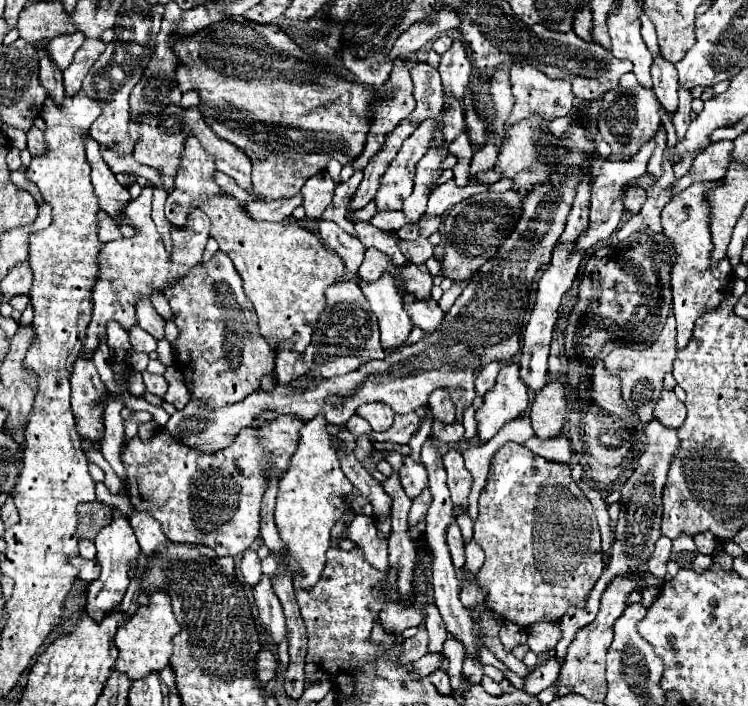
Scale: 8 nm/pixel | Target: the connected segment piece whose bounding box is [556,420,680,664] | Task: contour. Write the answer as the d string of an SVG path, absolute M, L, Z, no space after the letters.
M652 420L646 430L646 450L642 452L642 456L638 458L638 468L634 470L634 474L624 482L622 492L620 492L620 516L616 522L616 544L612 544L612 562L608 564L608 568L602 572L602 576L598 578L594 590L588 596L588 604L584 610L576 610L572 608L572 612L568 612L562 620L560 620L560 630L562 630L562 638L556 646L556 656L559 662L563 664L566 656L566 646L572 642L572 636L576 634L578 628L590 624L596 618L598 612L598 604L600 604L600 596L604 592L604 588L608 586L608 582L614 576L626 574L626 572L634 572L634 570L648 570L646 562L648 556L654 550L656 540L660 538L660 520L662 520L662 490L666 484L666 474L668 468L676 456L676 452L680 450L680 438L676 434L676 428L666 428L662 426L658 420Z

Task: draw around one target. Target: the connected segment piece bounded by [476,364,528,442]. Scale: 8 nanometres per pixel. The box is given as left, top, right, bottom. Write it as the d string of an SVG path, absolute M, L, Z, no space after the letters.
M502 366L496 384L486 392L482 410L476 412L478 438L488 442L506 422L514 420L528 406L528 388L520 380L518 366Z

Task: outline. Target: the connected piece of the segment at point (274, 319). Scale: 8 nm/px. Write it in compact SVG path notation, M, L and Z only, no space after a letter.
M190 136L190 140L186 140L182 164L180 164L180 170L176 174L176 180L174 180L174 190L168 194L168 200L166 200L166 218L174 226L184 226L188 210L200 208L202 212L206 212L208 218L212 220L210 236L214 236L220 250L224 250L232 258L238 274L242 276L244 294L248 296L248 300L252 302L252 306L258 314L260 334L268 340L268 344L270 344L274 353L288 348L288 350L296 350L298 354L302 354L304 348L312 340L320 312L326 308L324 292L326 292L328 286L336 284L342 278L344 262L338 254L324 248L324 244L318 240L318 236L314 232L310 232L310 230L306 230L298 224L252 220L240 208L240 202L236 198L220 192L220 188L214 184L214 172L216 172L214 158L210 154L206 154L206 150L200 146L200 142L196 138Z

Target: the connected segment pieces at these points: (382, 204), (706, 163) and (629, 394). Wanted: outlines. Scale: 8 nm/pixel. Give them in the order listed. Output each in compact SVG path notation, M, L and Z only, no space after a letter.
M446 110L440 112L438 120L432 120L432 118L424 120L414 130L414 134L404 140L404 144L398 150L396 158L390 162L390 166L384 172L384 176L380 178L380 188L378 188L376 198L374 198L374 204L376 204L378 212L402 210L404 198L408 198L412 194L416 162L430 148L434 132L442 132L444 130L444 120L442 120L444 112Z
M722 140L716 144L710 144L700 156L694 158L692 166L686 176L676 178L672 186L672 196L688 188L692 182L714 182L720 180L730 164L730 152L732 152L732 140Z
M668 316L662 334L658 336L658 340L652 346L648 346L642 352L620 346L620 348L614 348L604 360L604 370L608 374L614 374L614 376L620 378L620 382L622 382L622 398L624 398L626 406L640 416L642 424L648 424L652 420L652 416L654 416L652 412L654 412L654 406L656 406L658 396L662 392L664 374L672 372L674 358L676 358L676 321L674 316Z

